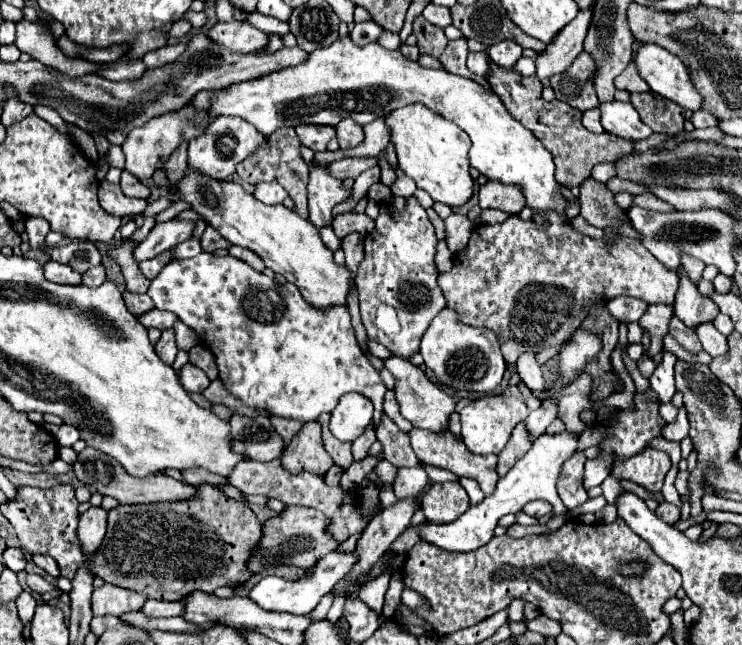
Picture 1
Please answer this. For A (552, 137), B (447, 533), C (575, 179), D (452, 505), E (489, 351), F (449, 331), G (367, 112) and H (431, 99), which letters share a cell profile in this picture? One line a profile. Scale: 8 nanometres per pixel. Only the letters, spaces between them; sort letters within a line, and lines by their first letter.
A C
B
D
E F
G H

